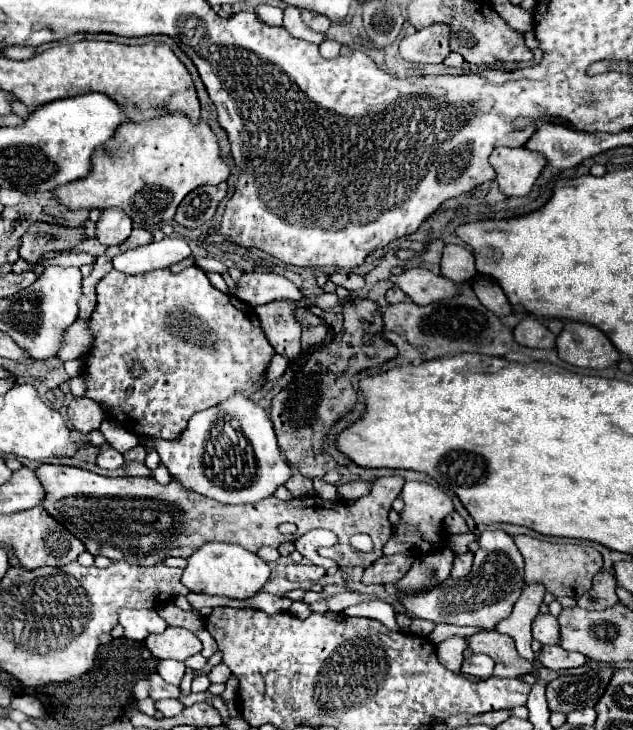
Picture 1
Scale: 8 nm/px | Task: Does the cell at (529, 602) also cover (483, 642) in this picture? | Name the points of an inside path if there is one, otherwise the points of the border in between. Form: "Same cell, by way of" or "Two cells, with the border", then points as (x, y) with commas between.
Two cells, with the border (495, 629), (501, 634), (510, 636), (515, 641), (517, 652), (524, 659), (536, 661)

